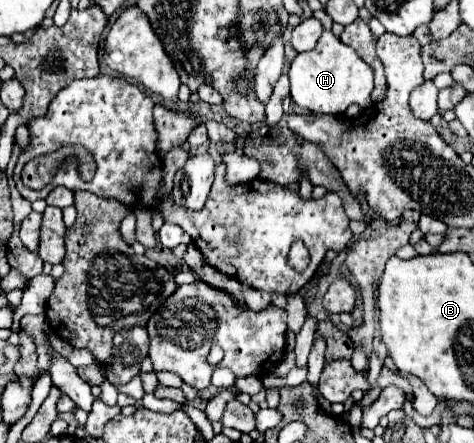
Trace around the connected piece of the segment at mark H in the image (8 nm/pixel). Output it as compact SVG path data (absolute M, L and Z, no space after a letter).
M324 31L316 47L302 51L290 63L290 97L294 105L310 109L312 113L342 115L352 103L362 107L372 105L370 93L374 89L374 69L362 61L352 47L346 47L332 31Z

